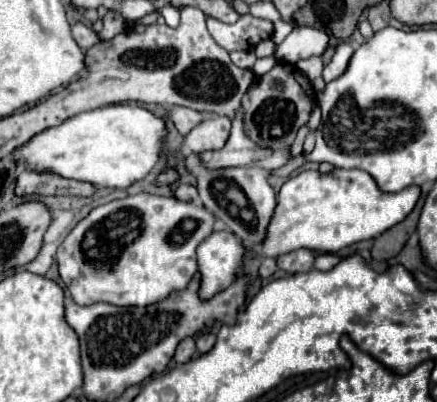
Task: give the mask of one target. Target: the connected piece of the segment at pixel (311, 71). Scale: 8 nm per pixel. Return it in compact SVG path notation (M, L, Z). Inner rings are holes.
M307 58L307 60L297 62L295 66L311 80L315 92L321 92L321 88L325 88L325 82L321 80L321 72L323 72L323 62L321 62L321 58Z

